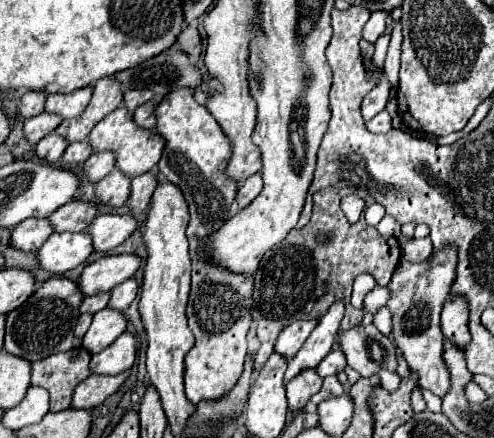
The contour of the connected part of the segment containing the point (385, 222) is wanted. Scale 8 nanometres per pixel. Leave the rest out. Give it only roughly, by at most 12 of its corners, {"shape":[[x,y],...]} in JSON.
{"shape":[[384,216],[376,228],[387,238],[398,238],[401,225]]}

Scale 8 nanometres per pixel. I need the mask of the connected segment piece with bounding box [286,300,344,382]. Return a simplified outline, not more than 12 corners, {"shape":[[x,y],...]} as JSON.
{"shape":[[344,304],[328,308],[300,352],[288,362],[286,382],[316,368],[332,350]]}

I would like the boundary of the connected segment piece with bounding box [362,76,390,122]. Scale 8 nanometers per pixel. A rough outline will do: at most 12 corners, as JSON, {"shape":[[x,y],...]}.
{"shape":[[382,76],[362,102],[362,118],[368,122],[386,108],[390,84]]}

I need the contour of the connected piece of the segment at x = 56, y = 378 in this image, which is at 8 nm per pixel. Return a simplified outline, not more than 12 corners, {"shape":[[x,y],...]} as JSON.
{"shape":[[84,348],[32,364],[32,386],[50,394],[50,412],[66,410],[90,376]]}

